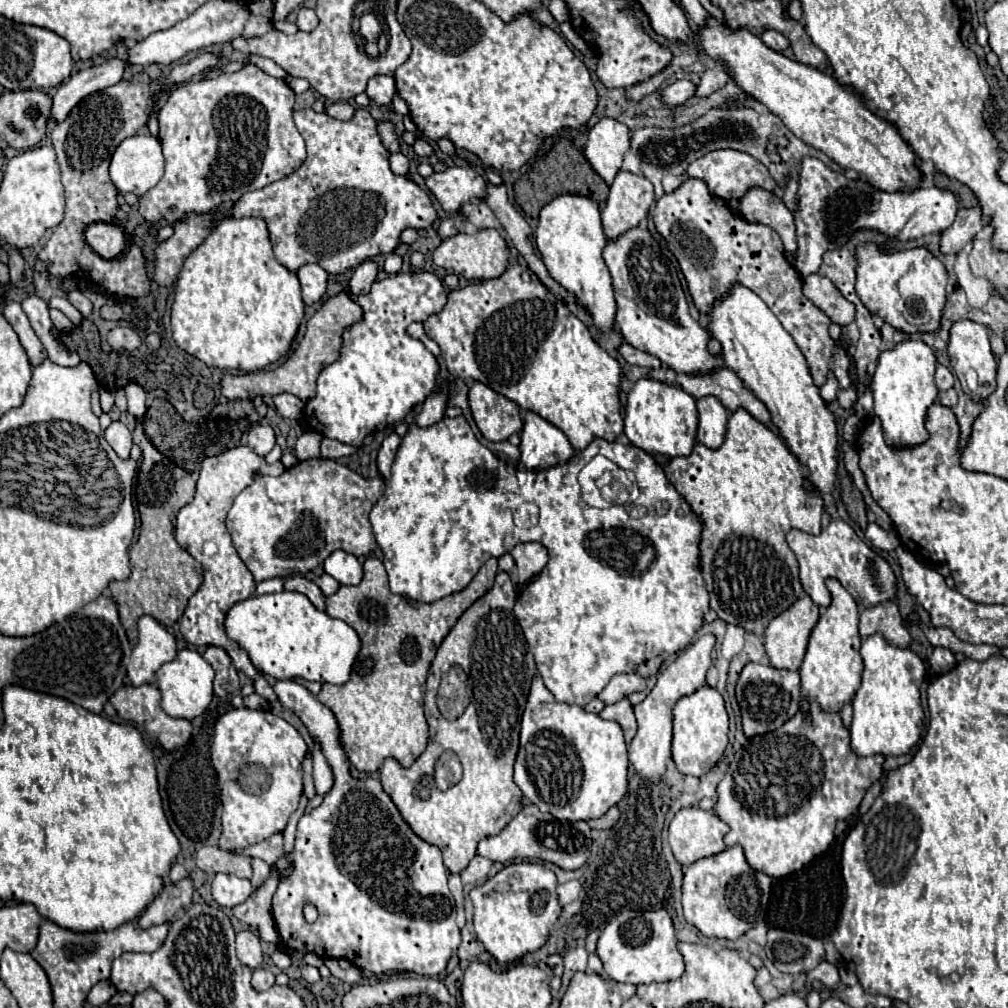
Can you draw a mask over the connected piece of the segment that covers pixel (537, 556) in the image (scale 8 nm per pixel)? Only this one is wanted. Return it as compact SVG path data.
M524 542L512 548L512 558L516 562L518 580L528 582L534 578L548 562L548 550L540 542Z

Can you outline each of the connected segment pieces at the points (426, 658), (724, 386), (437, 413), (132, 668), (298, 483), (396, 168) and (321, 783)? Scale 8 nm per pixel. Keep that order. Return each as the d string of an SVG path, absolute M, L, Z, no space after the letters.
M368 558L364 562L364 578L358 586L340 586L336 594L326 598L326 612L350 624L362 640L362 650L348 682L342 686L322 684L318 694L318 700L334 712L340 728L340 744L358 772L374 774L384 758L396 758L400 766L408 768L424 752L428 724L420 702L424 700L428 668L446 634L492 588L496 574L498 560L490 558L468 588L432 604L418 604L418 608L410 600L392 594L384 564L378 558Z
M660 366L660 368L654 368L650 370L648 378L654 378L654 380L660 380L660 382L666 382L666 384L674 384L674 386L680 386L684 392L688 392L690 396L694 398L702 398L702 396L718 396L720 402L728 408L728 410L736 410L736 408L746 408L756 420L760 420L762 424L766 426L772 426L772 416L770 416L770 410L764 406L764 402L760 402L746 386L744 382L740 382L738 374L728 370L728 368L720 368L720 370L710 370L708 374L676 374L674 370L668 370L666 366Z
M432 394L426 398L424 408L416 418L416 424L434 426L436 422L440 422L440 418L444 418L444 410L446 410L446 394Z
M142 616L138 620L138 644L128 666L130 684L156 684L156 672L162 664L172 662L176 652L176 638L154 618Z
M314 458L298 462L296 466L288 468L282 476L276 478L256 476L254 484L248 486L234 500L226 518L226 526L238 556L252 572L256 582L266 578L286 578L292 574L306 574L316 570L334 550L344 550L348 554L354 554L356 558L364 558L376 548L368 514L384 492L382 484L384 484L382 478L366 480L348 466L342 466L334 460Z
M390 154L390 170L394 174L402 174L406 176L408 174L408 160L404 154Z
M314 740L314 752L312 752L312 762L314 762L314 784L316 784L316 790L320 796L326 796L328 790L332 788L332 768L328 766L328 760L324 758L324 752L320 750L320 742Z

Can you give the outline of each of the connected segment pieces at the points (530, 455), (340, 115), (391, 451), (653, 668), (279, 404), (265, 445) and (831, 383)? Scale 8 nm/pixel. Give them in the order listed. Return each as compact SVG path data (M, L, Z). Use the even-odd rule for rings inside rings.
M534 412L524 414L524 428L520 432L520 440L520 460L530 470L556 466L574 456L574 448L566 434Z
M336 102L336 104L326 104L326 114L338 120L348 120L354 116L354 106L348 102Z
M392 432L384 442L382 442L382 448L378 452L378 458L376 458L376 464L378 464L378 470L380 474L388 480L390 478L390 466L394 462L394 456L396 456L396 450L400 446L400 436L396 432Z
M658 656L658 658L652 658L652 660L648 660L648 662L644 662L644 664L640 664L640 666L636 668L636 672L638 672L640 676L644 676L644 678L648 678L648 676L652 676L652 674L656 674L656 672L658 672L658 668L660 668L660 664L662 664L662 658Z
M278 394L278 396L274 396L274 406L284 418L294 418L294 420L302 418L304 402L300 398L296 398L294 394Z
M258 424L248 432L248 446L260 456L266 456L274 448L274 444L276 438L270 424Z
M828 374L828 382L820 388L820 396L824 398L824 402L832 404L836 400L836 394L838 394L838 384L836 384L836 378L832 374Z

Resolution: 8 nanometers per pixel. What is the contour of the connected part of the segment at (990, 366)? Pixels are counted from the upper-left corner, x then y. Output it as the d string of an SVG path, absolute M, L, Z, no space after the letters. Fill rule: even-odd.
M958 320L952 324L950 328L950 342L948 342L948 356L950 356L950 364L954 374L958 376L964 392L976 400L976 402L984 402L994 390L996 390L996 358L990 350L990 342L986 336L986 328L978 322L972 320ZM974 372L976 374L976 382L968 382L966 374Z

